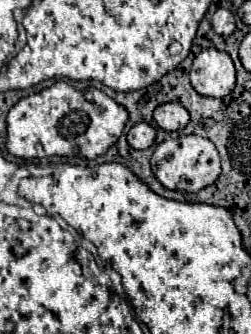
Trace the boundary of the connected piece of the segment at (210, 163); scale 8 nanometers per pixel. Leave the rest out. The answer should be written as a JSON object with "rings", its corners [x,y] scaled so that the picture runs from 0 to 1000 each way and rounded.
{"rings":[[[725,404],[637,428],[598,476],[598,494],[661,566],[701,566],[717,542],[749,542],[749,578],[789,578],[797,566],[845,554],[876,524],[869,452],[837,416],[797,404]]]}

